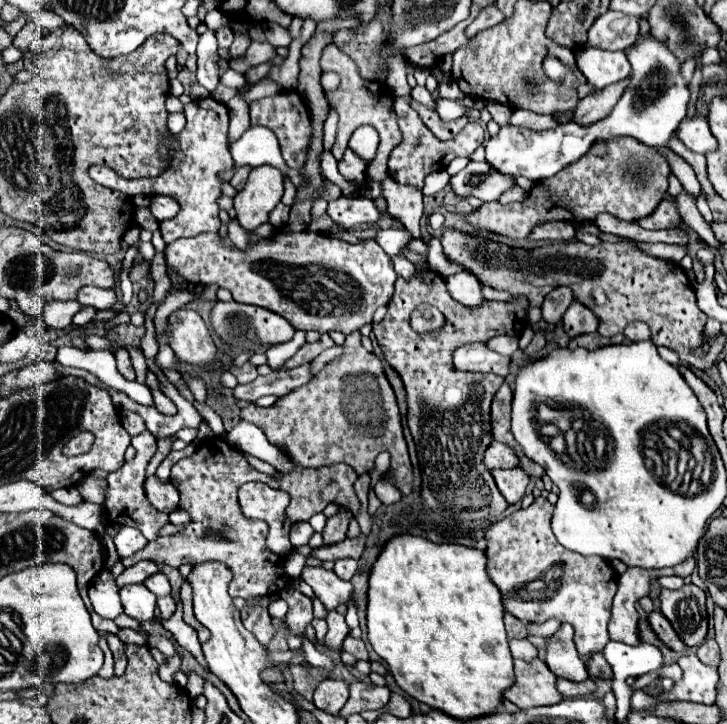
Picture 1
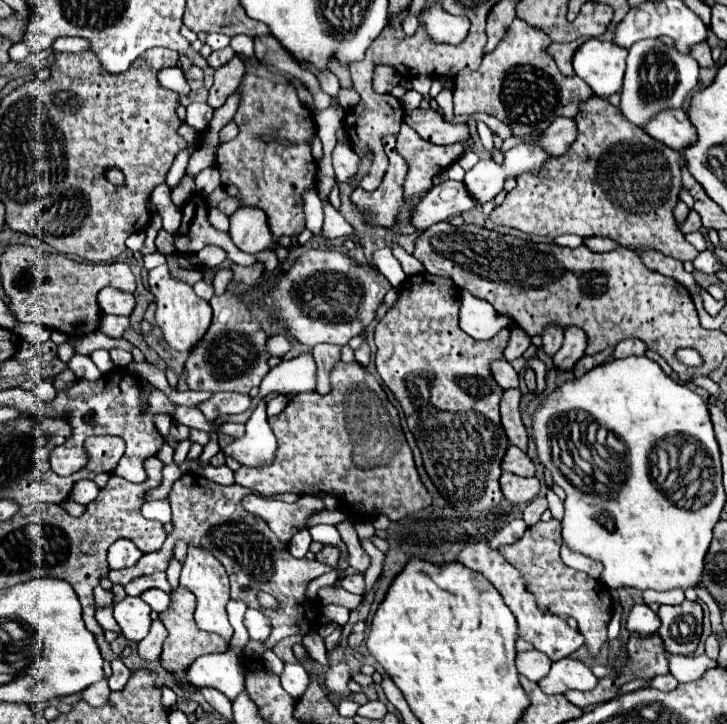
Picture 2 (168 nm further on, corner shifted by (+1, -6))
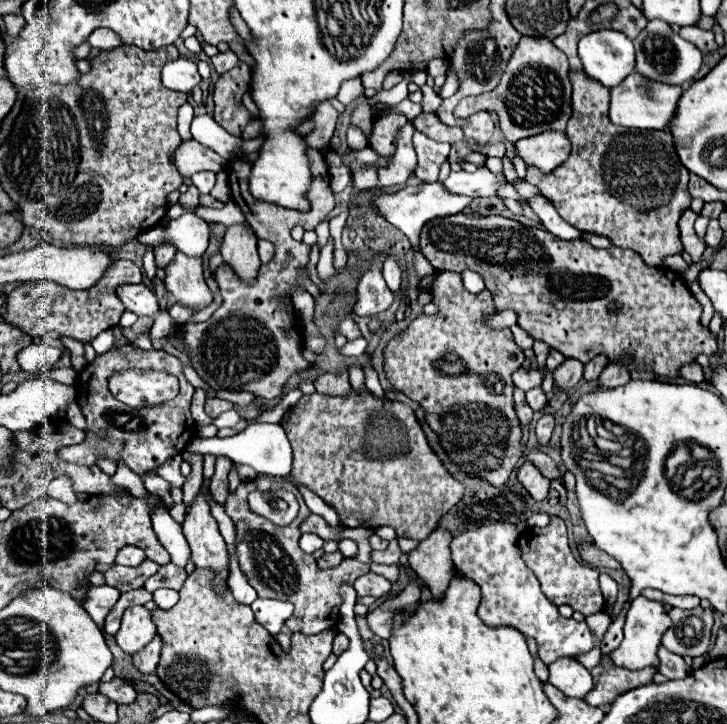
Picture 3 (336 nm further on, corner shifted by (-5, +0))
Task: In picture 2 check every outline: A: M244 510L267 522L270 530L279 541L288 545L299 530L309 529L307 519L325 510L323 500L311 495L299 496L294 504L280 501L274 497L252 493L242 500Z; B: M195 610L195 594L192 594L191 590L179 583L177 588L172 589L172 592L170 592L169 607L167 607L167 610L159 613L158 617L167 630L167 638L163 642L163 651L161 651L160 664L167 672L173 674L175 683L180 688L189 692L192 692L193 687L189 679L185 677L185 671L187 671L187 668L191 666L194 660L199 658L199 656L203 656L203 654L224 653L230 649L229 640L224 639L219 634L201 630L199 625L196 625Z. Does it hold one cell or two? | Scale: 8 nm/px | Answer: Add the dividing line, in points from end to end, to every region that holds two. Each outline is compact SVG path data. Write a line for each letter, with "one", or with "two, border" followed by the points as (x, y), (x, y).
A: one
B: one

